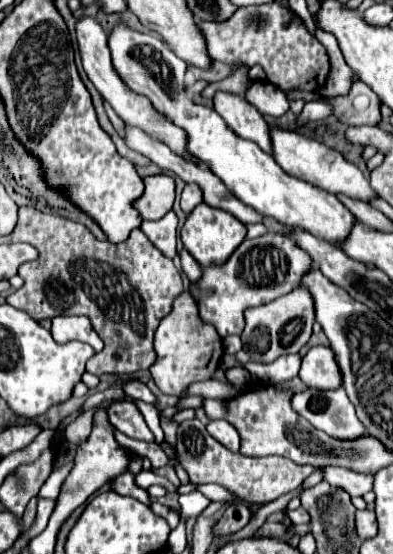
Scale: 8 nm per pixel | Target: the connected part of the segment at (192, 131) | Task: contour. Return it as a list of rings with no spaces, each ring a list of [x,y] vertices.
[[[116,25],[108,37],[108,47],[112,51],[114,69],[124,83],[132,91],[146,95],[162,115],[188,133],[188,151],[204,161],[238,201],[246,203],[264,217],[272,217],[284,227],[302,227],[318,239],[342,245],[342,239],[350,235],[356,223],[354,215],[346,211],[346,205],[342,205],[336,195],[286,175],[286,171],[274,163],[274,157],[266,155],[256,143],[238,139],[214,109],[192,103],[192,99],[184,93],[186,63],[176,57],[160,37]]]

